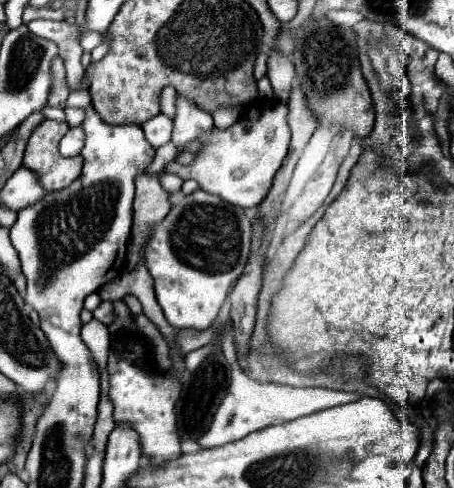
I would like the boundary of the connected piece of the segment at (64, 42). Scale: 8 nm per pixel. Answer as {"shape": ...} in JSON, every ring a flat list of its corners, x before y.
{"shape":[[81,18,77,20,77,24,69,26,67,22,55,22,55,20,33,20,27,24,29,32,33,32,35,36,53,40,61,50,61,58,65,60,65,70,67,70,67,86,71,90,81,90,81,78,83,78,83,66,81,66,81,46,79,46,79,26,81,26]]}

